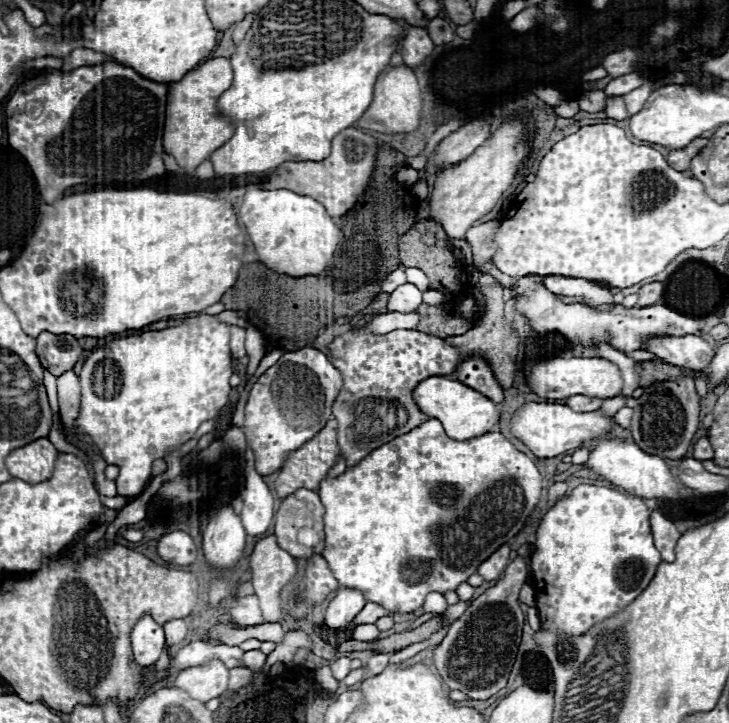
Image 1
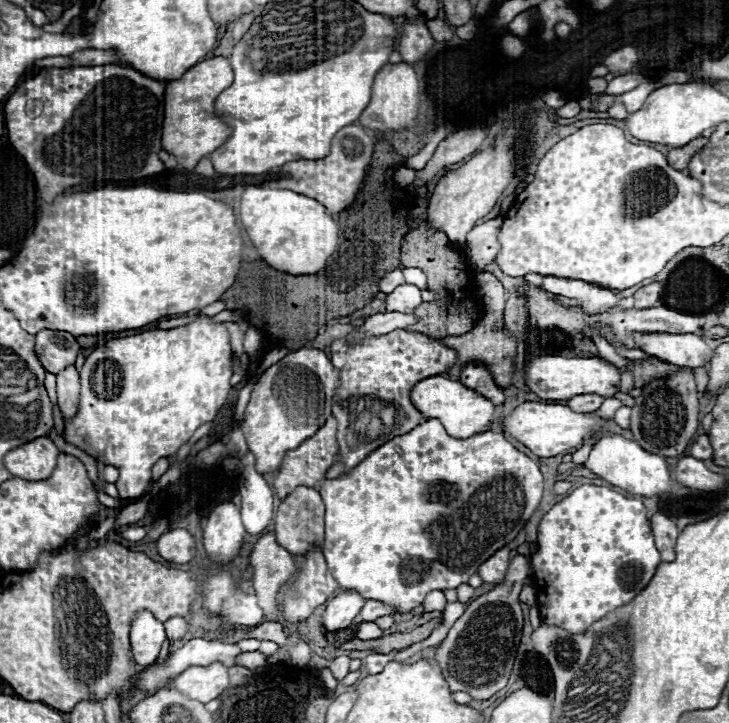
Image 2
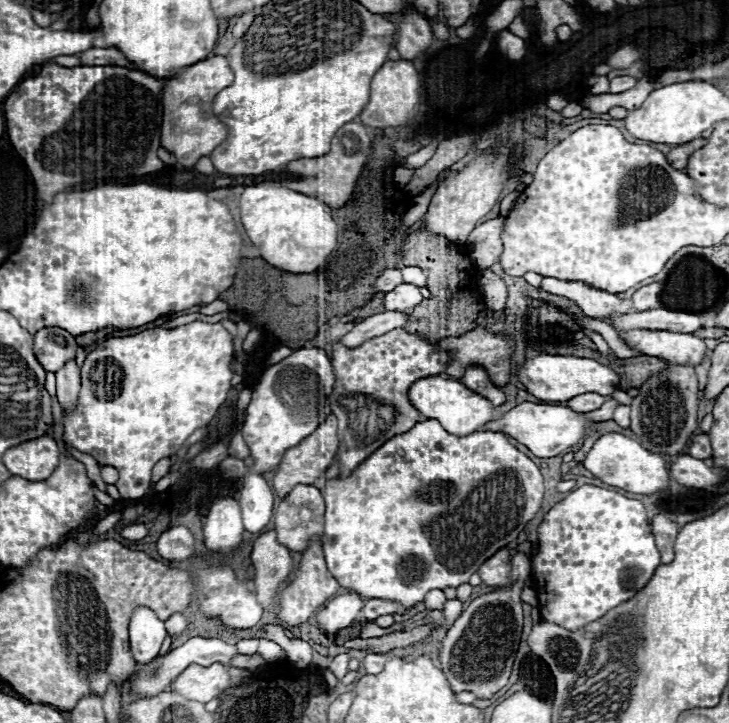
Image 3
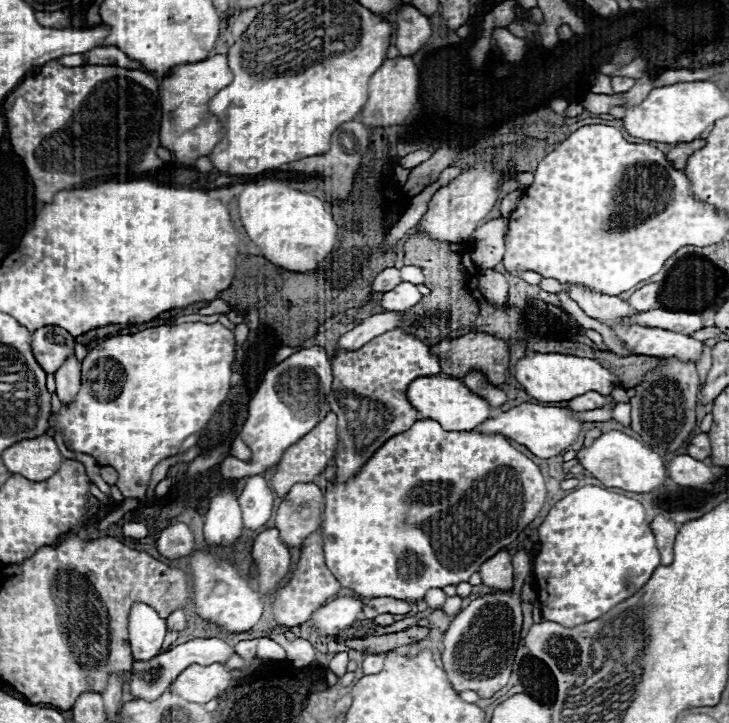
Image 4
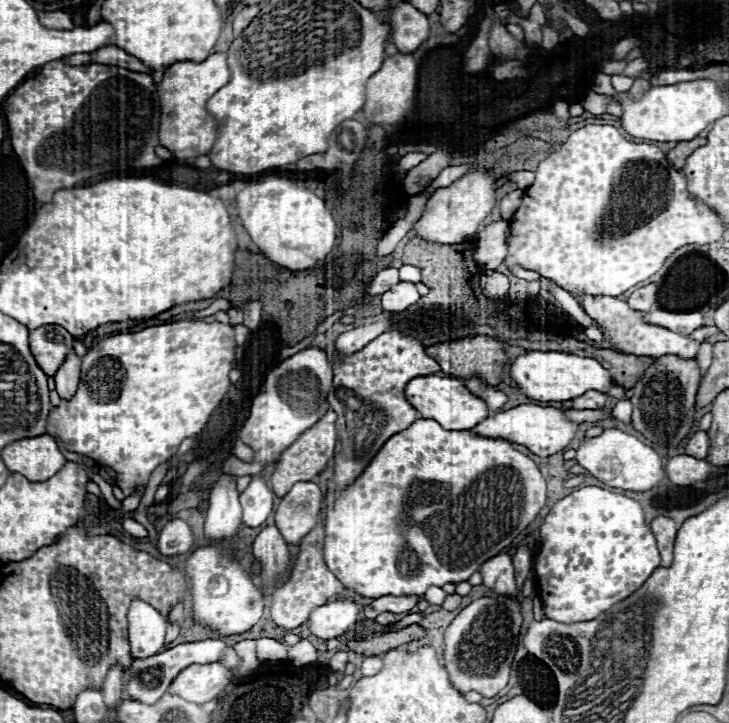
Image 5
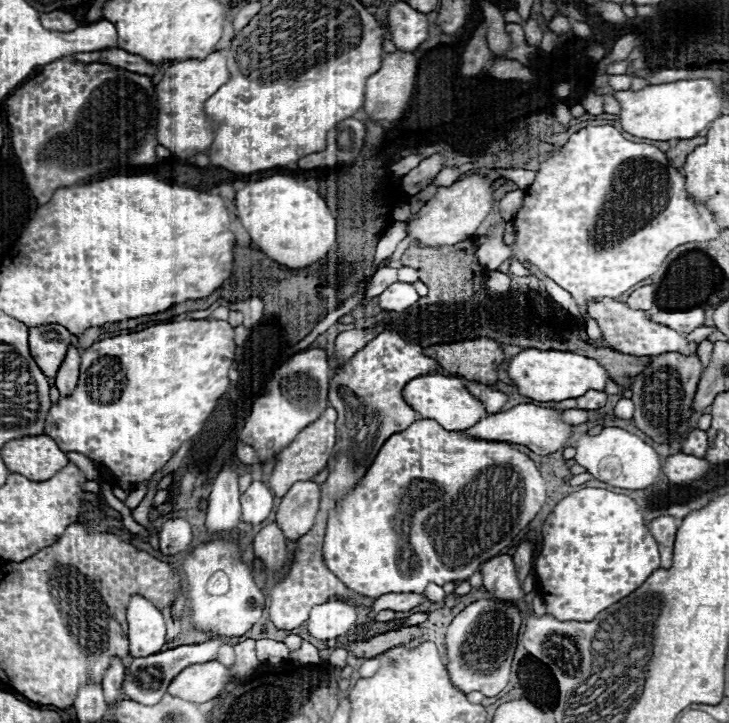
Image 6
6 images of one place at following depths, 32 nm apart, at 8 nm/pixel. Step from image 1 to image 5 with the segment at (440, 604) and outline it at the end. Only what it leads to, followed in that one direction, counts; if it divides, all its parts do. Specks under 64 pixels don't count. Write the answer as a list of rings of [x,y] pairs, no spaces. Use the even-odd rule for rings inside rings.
[[[428,588],[424,594],[424,600],[428,600],[430,606],[440,606],[446,598],[446,592],[442,588]]]

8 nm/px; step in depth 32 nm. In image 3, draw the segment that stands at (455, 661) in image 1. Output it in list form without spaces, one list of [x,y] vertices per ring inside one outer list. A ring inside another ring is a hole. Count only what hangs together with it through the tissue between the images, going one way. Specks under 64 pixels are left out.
[[[516,554],[512,558],[510,584],[500,588],[504,594],[498,594],[496,588],[484,596],[478,596],[448,630],[442,640],[442,648],[438,650],[438,660],[454,692],[472,692],[476,698],[492,698],[508,684],[522,632],[520,592],[524,580],[530,576],[530,568],[528,556]]]

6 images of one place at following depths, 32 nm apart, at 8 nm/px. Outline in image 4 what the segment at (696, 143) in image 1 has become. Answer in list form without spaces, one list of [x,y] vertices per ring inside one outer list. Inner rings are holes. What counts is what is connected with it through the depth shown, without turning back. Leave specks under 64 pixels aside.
[[[696,138],[696,140],[692,140],[692,142],[678,144],[676,148],[672,148],[672,150],[666,154],[666,158],[672,162],[672,166],[674,166],[676,170],[682,170],[682,168],[686,166],[688,156],[690,156],[692,152],[696,152],[698,148],[702,148],[704,144],[706,144],[706,140],[704,140],[704,138]]]

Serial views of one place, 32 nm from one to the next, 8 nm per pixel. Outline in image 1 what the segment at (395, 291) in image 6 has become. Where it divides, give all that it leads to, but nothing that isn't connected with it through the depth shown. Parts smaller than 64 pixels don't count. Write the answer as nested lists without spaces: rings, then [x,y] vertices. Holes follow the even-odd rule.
[[[404,284],[398,286],[388,300],[388,310],[390,312],[414,312],[422,304],[422,290],[418,290],[414,284]]]

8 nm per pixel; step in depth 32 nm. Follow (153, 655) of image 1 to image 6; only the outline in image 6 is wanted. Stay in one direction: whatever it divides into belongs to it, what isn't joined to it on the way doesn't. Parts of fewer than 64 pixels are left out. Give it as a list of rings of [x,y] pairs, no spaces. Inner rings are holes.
[[[132,596],[128,606],[128,638],[130,654],[134,658],[146,658],[166,644],[166,624],[158,608],[154,608],[142,596]]]

